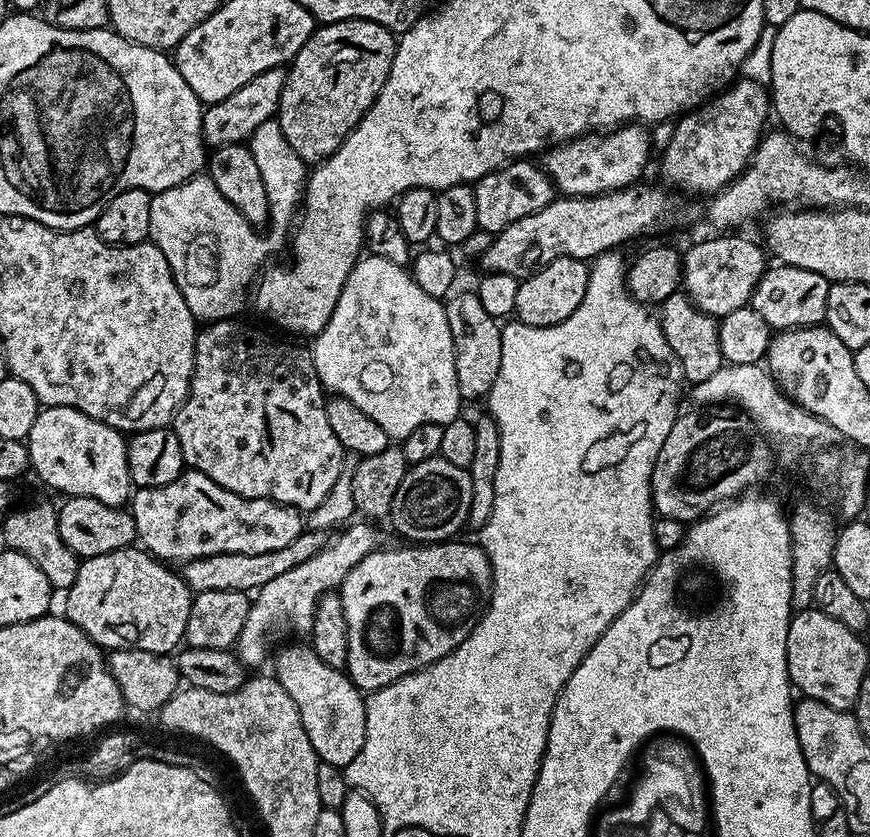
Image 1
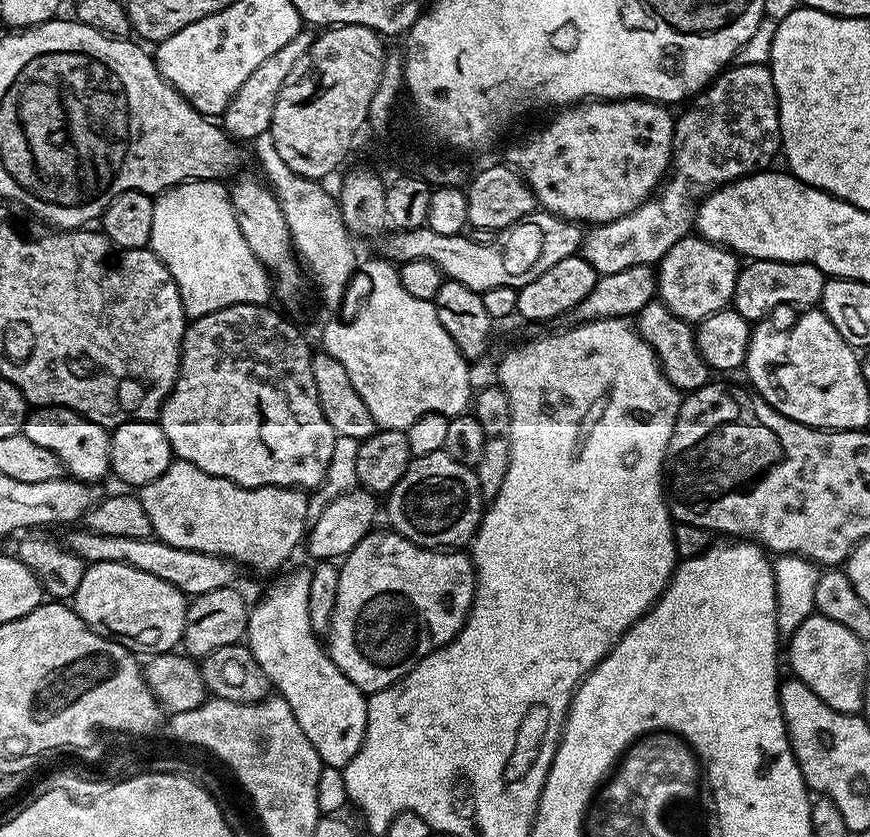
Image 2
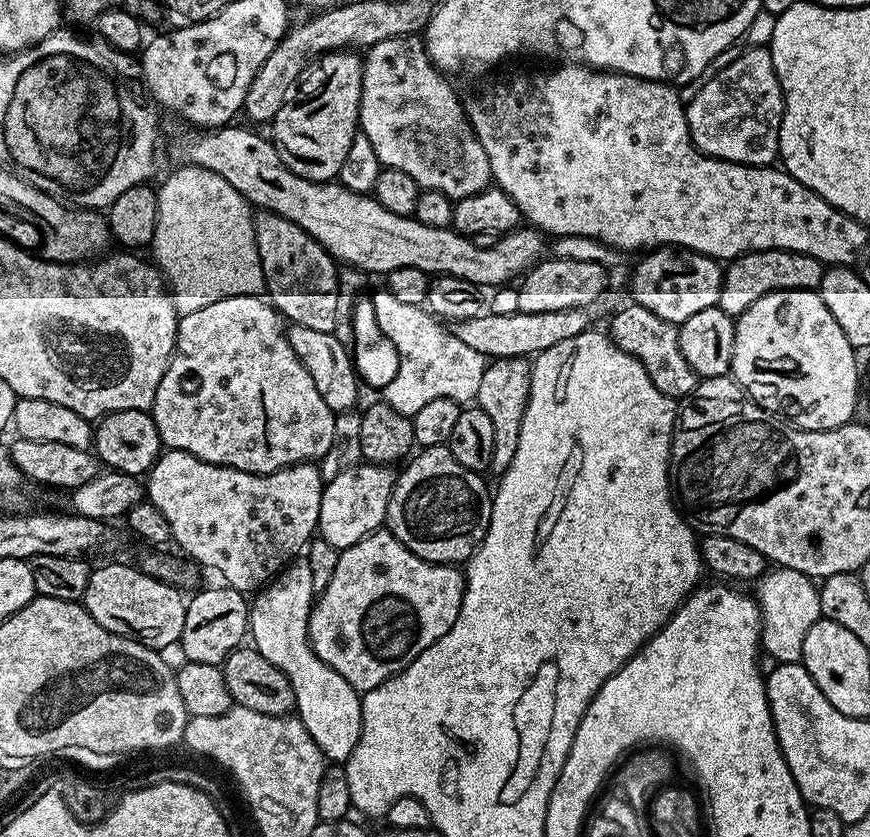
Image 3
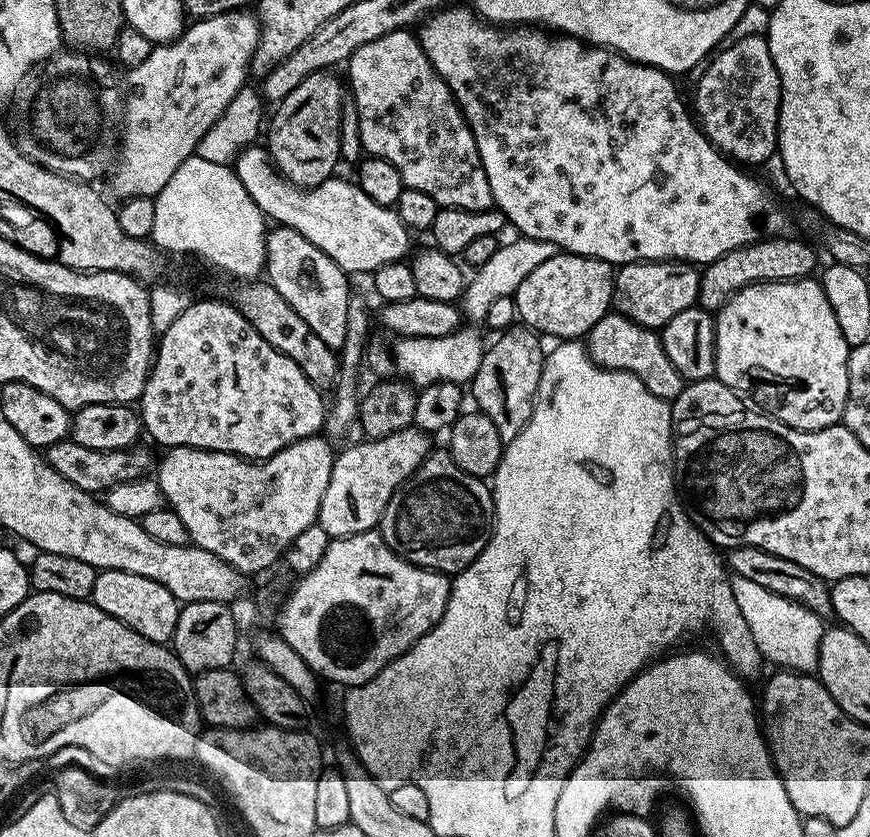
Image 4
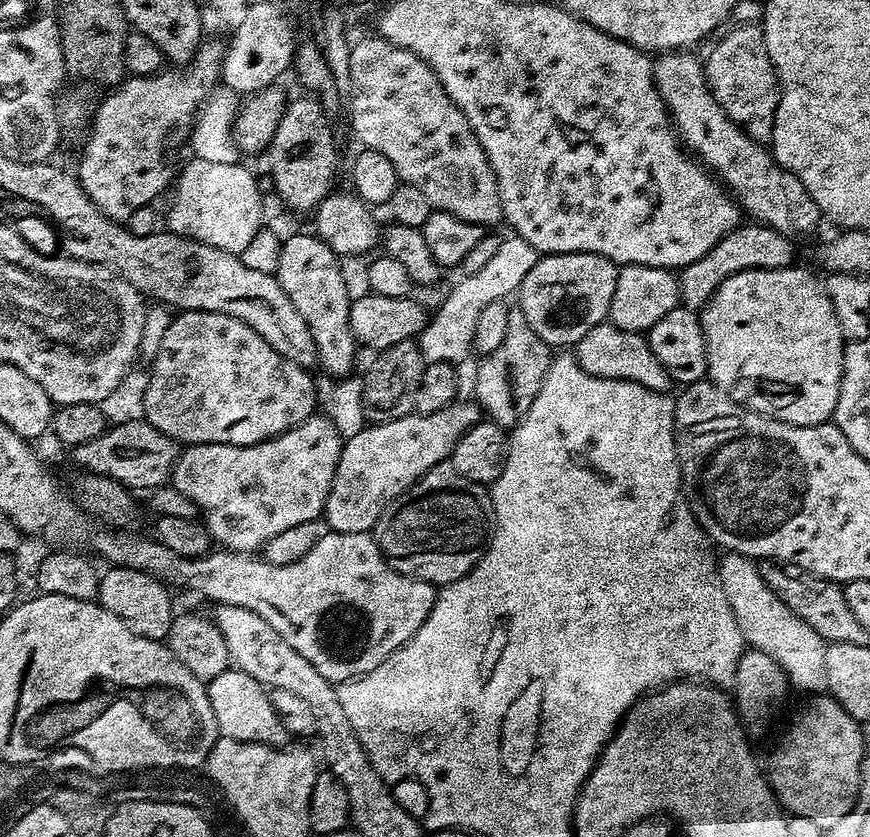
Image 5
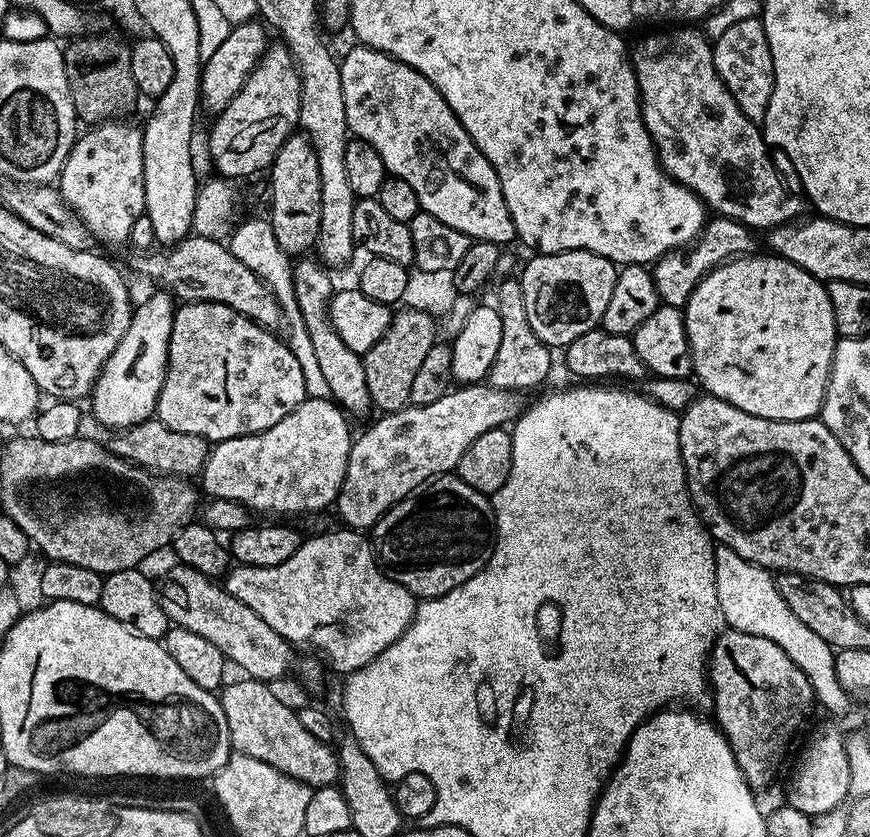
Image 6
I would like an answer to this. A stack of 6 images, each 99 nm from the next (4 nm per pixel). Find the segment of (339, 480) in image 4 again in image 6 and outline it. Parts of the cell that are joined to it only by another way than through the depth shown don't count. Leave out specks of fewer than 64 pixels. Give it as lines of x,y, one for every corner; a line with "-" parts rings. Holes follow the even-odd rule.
487,382
453,387
438,402
417,404
381,415
364,433
357,435
346,462
346,478
336,496
334,512
353,530
371,530
399,500
424,487
429,480
451,473
458,466
462,454
486,430
503,428
520,419
526,407
525,397
519,392
502,390

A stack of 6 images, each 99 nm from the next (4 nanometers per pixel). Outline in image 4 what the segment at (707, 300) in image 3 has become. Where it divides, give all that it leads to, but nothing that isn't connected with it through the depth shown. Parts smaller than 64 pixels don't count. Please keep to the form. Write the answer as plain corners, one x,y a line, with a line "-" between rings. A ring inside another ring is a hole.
639,260
615,269
612,302
615,311
647,328
661,329
674,314
698,301
701,269
683,260

